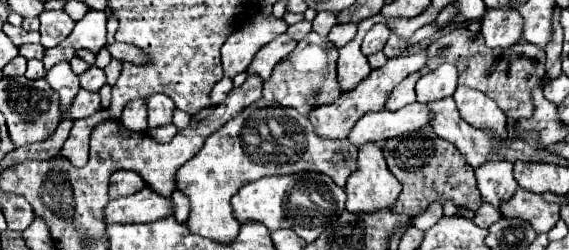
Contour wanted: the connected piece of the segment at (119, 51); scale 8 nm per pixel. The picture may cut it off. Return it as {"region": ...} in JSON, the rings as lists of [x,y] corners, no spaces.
{"region":[[[112,42],[112,44],[106,44],[106,50],[112,54],[112,58],[116,60],[128,60],[128,62],[146,62],[146,56],[138,50],[134,50],[134,46],[130,44],[118,44],[118,42]]]}

